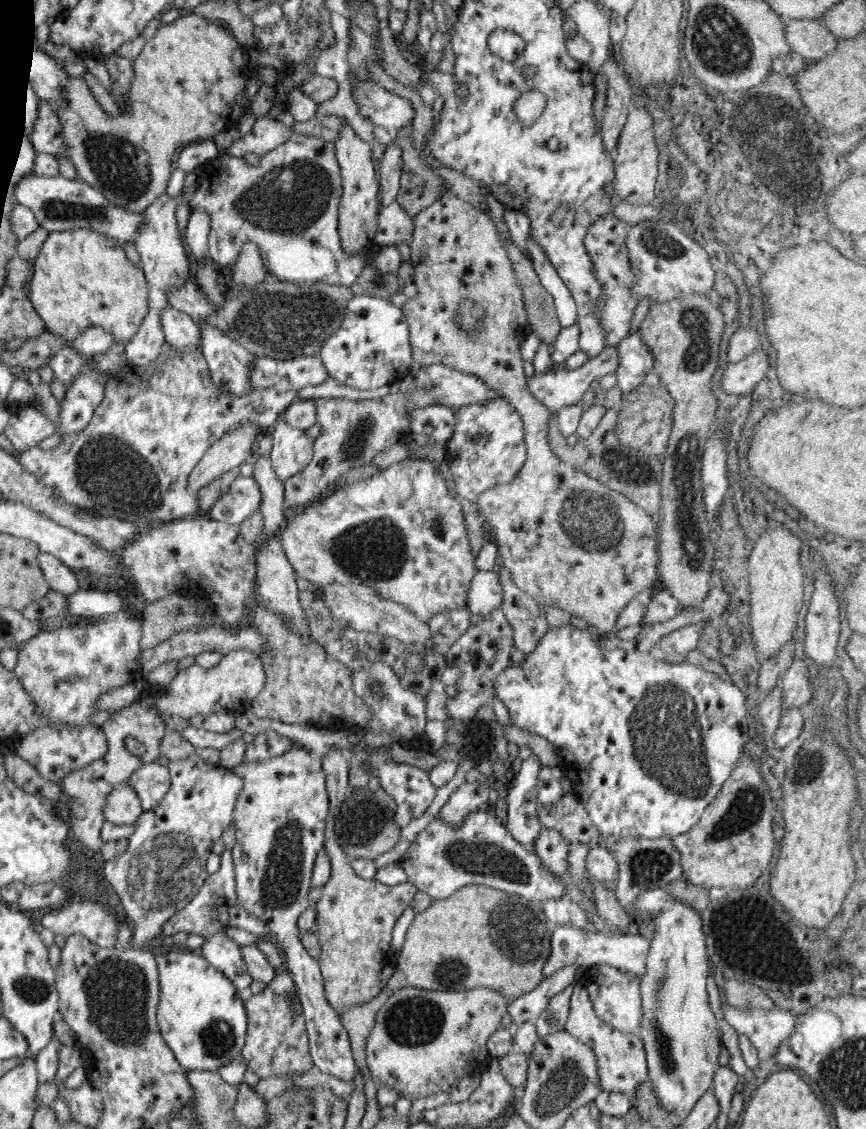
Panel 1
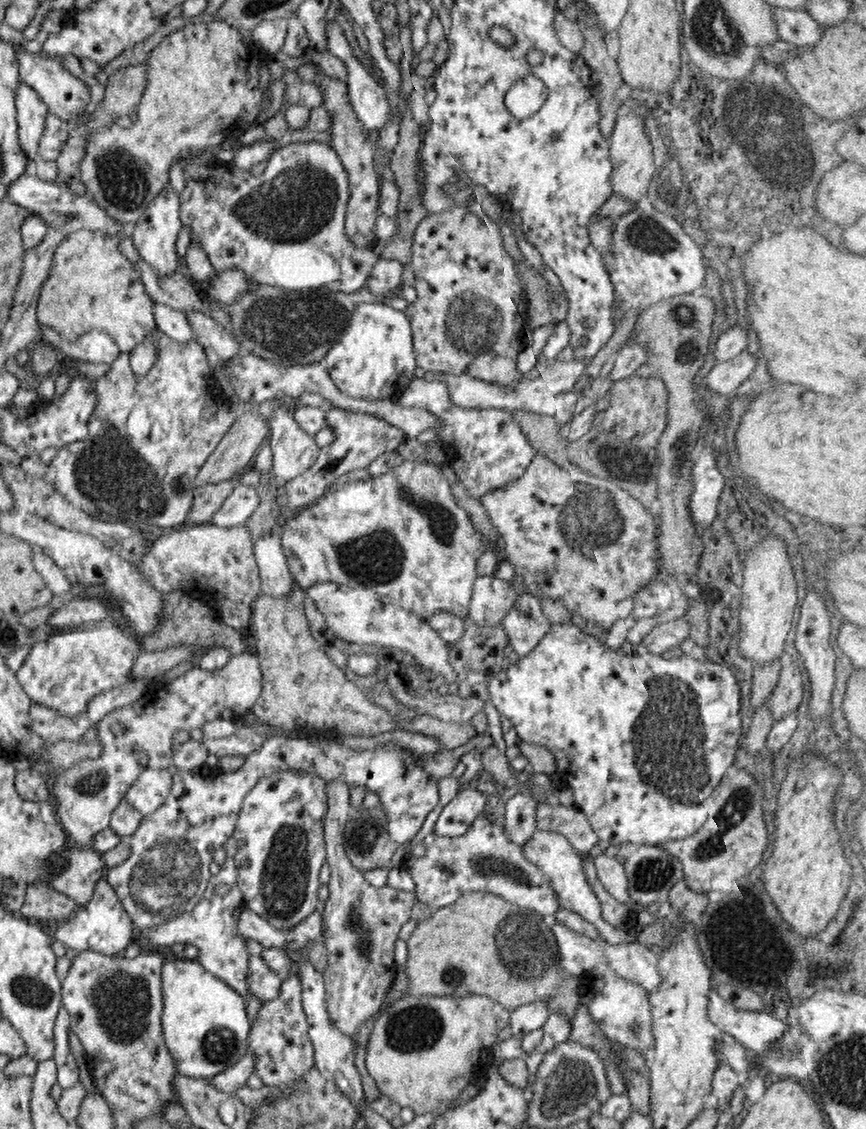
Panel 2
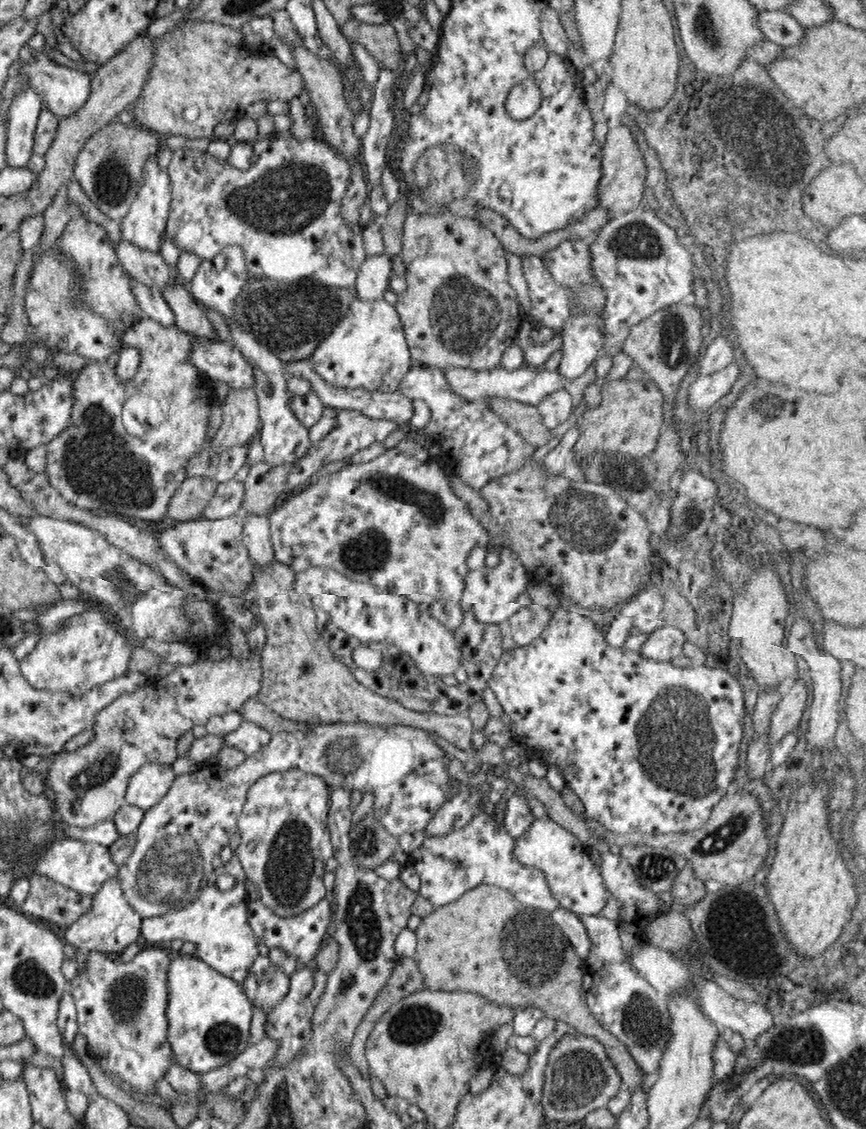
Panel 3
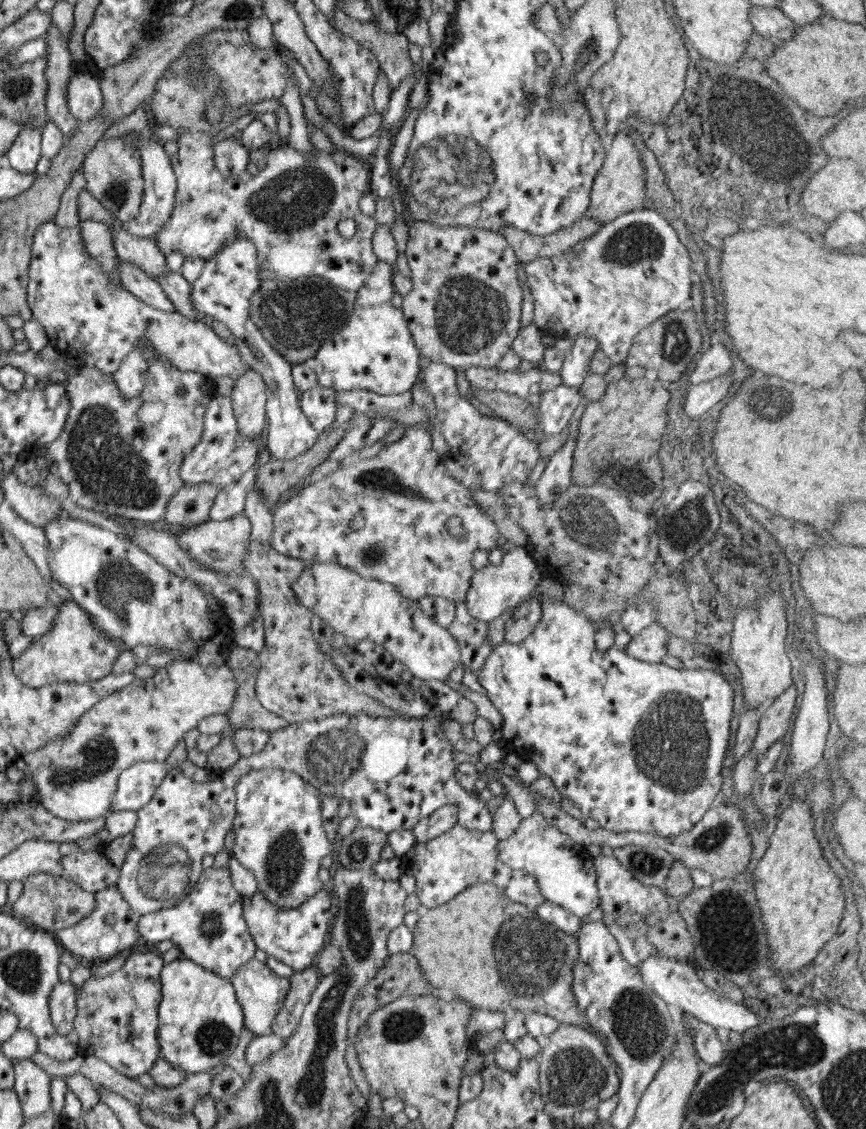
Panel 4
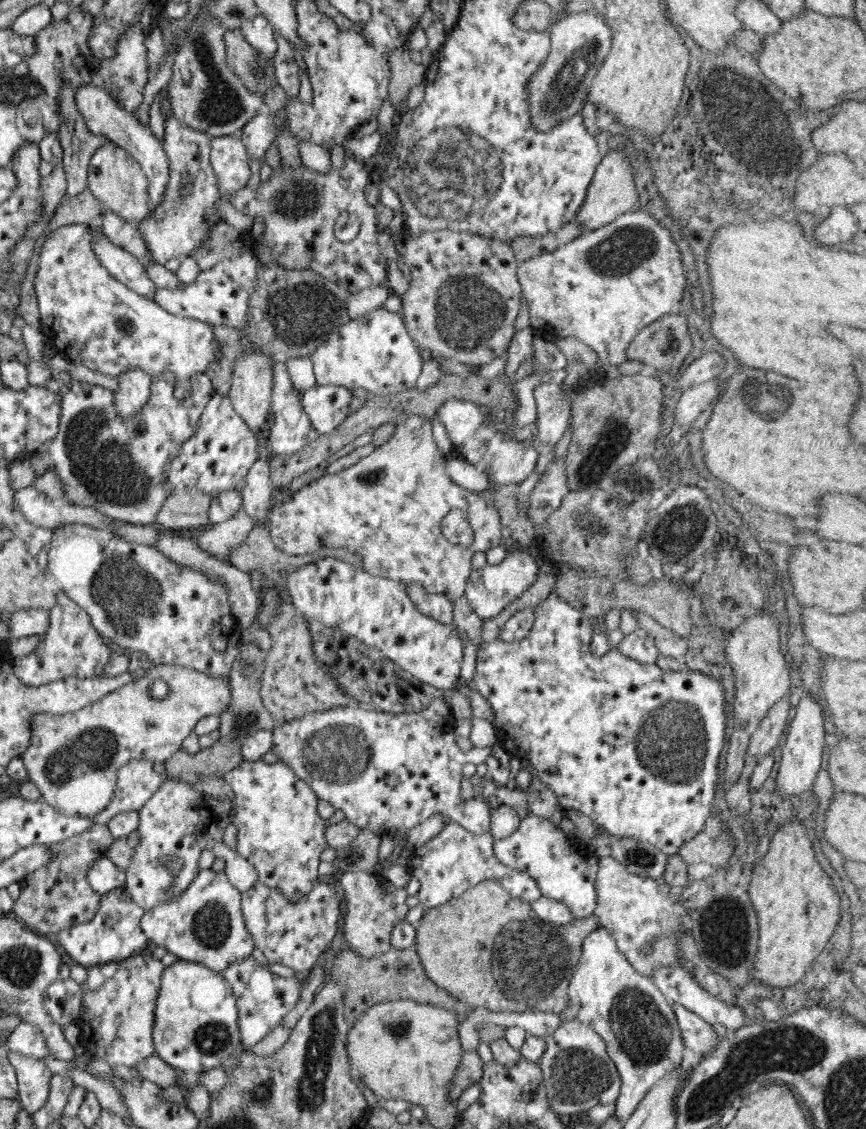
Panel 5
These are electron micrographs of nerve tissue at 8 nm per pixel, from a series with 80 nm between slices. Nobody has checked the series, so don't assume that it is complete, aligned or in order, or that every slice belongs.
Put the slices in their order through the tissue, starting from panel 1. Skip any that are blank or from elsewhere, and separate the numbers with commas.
1, 2, 3, 4, 5

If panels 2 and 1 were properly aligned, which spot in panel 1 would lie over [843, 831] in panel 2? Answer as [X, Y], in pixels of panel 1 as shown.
[846, 838]

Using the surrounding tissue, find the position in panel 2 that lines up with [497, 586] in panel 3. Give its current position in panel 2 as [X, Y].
[507, 594]

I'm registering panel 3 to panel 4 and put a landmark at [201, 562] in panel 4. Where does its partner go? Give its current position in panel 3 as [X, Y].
[194, 561]

